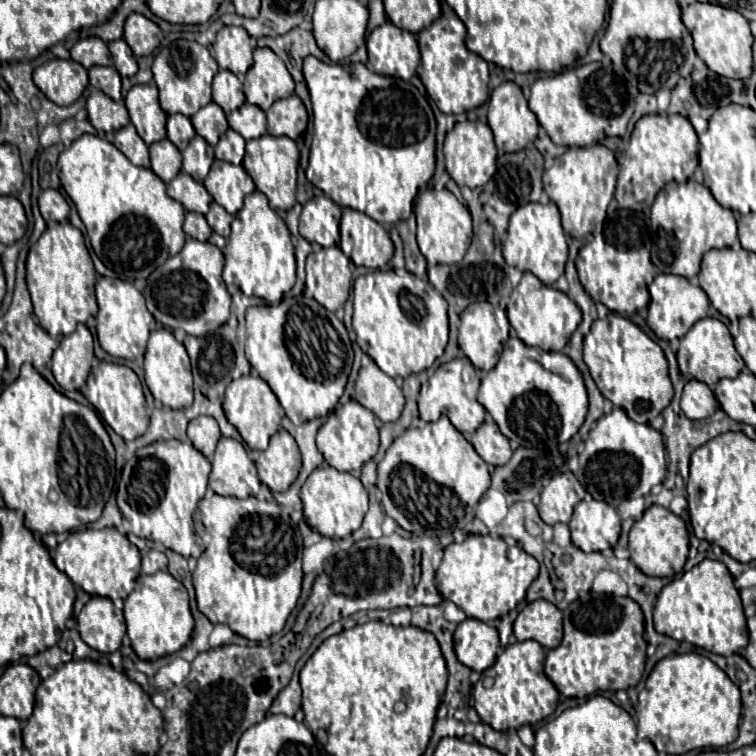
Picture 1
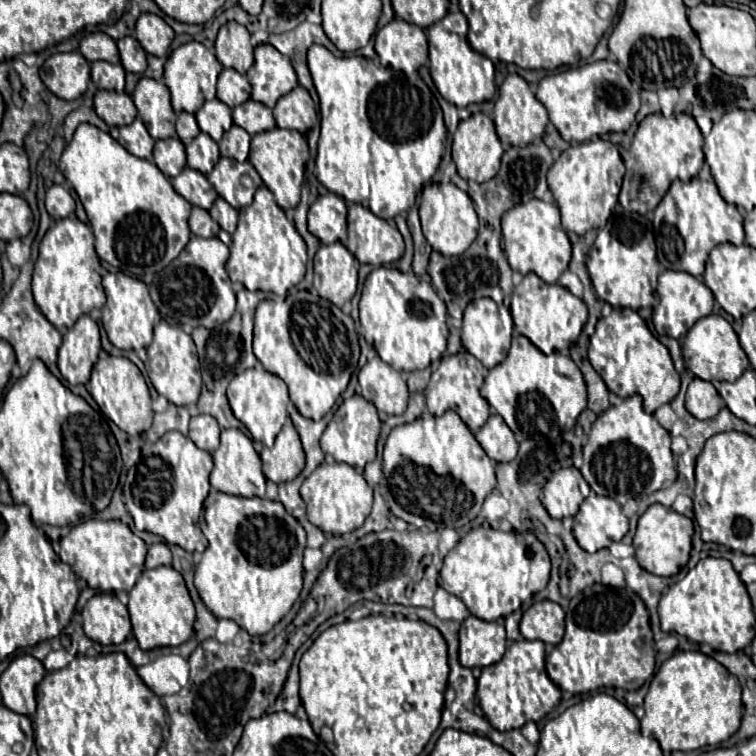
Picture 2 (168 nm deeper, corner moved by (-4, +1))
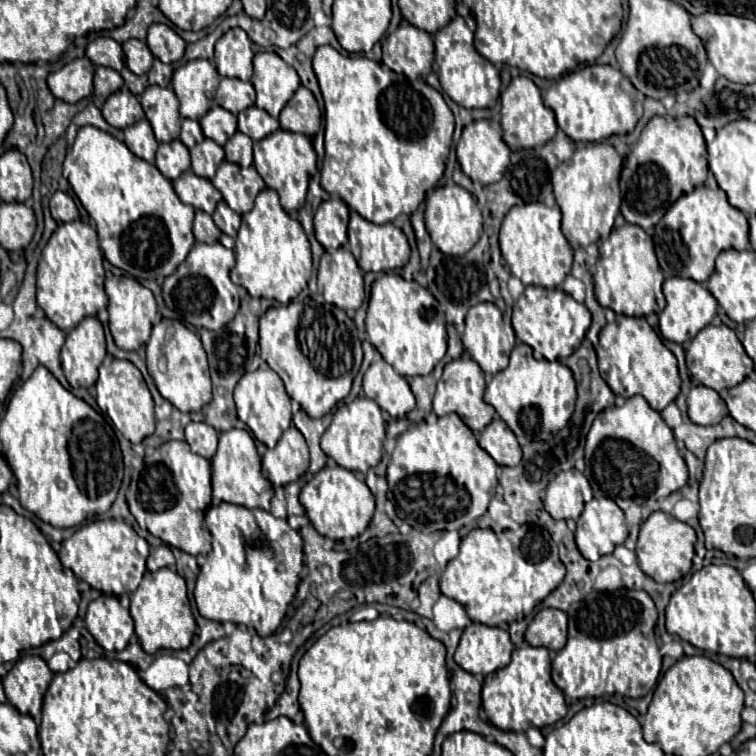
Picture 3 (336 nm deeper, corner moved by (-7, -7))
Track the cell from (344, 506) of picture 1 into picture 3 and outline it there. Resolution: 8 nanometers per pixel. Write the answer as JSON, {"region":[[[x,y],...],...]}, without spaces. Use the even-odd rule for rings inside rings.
{"region":[[[338,465],[318,471],[314,479],[304,485],[300,493],[300,503],[304,505],[314,529],[320,535],[336,541],[362,535],[375,512],[374,495],[370,493],[368,485],[354,477],[354,473],[350,473],[348,469],[342,469]]]}

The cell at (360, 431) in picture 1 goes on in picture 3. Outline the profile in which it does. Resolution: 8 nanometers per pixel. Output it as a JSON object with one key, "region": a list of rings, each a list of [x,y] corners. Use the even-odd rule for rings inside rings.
{"region":[[[358,397],[352,403],[338,407],[330,427],[322,435],[320,447],[340,467],[354,471],[354,473],[356,471],[366,473],[368,469],[376,467],[376,463],[380,463],[382,459],[384,433],[386,433],[386,423],[382,419],[382,409],[378,407],[378,403],[372,403],[372,399],[366,399],[366,397]]]}

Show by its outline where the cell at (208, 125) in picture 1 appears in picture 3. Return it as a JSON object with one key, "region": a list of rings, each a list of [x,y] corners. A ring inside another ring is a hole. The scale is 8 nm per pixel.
{"region":[[[216,105],[212,111],[208,111],[208,115],[200,119],[200,127],[208,139],[224,145],[236,133],[236,115]]]}

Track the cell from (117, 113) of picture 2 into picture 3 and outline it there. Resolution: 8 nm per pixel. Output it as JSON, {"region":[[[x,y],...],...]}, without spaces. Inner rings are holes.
{"region":[[[124,87],[106,99],[102,107],[102,117],[106,119],[108,125],[116,129],[126,129],[144,119],[144,111],[138,99]]]}

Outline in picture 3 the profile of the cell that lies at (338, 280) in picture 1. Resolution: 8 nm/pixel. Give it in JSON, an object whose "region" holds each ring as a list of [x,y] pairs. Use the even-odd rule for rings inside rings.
{"region":[[[346,249],[324,253],[318,267],[318,285],[328,303],[348,311],[364,301],[364,273]]]}

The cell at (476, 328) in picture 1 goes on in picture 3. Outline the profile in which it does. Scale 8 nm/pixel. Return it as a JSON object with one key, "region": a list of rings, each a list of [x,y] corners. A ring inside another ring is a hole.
{"region":[[[478,303],[470,307],[466,315],[466,331],[462,335],[464,349],[472,355],[472,359],[482,367],[484,373],[498,373],[508,367],[508,359],[516,345],[516,335],[510,323],[502,323],[503,313],[494,303]]]}

